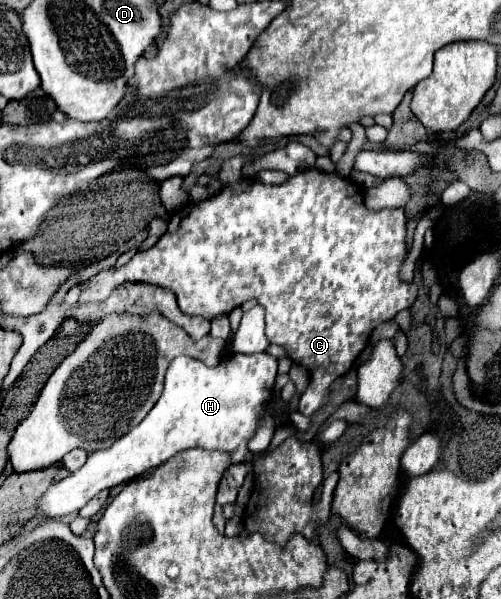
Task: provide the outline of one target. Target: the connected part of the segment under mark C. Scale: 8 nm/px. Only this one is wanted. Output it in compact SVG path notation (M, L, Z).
M306 169L300 171L296 175L292 175L286 183L282 185L266 185L262 181L256 179L240 179L232 185L222 187L220 193L194 203L194 205L186 205L184 209L180 209L170 221L168 221L168 231L158 239L158 243L154 247L150 247L148 251L138 251L124 267L112 271L100 271L98 275L94 275L90 279L90 285L82 291L80 301L102 301L106 299L118 285L126 283L126 281L140 281L140 283L150 283L150 285L160 285L160 287L168 287L176 297L178 297L178 307L182 313L186 315L196 315L196 317L204 317L204 319L214 319L218 315L226 315L232 309L240 307L244 301L248 299L258 299L260 305L264 305L266 309L266 335L270 339L270 343L278 343L286 349L288 357L298 363L304 365L310 371L310 385L304 391L304 395L300 397L300 407L298 411L304 415L312 415L314 411L318 411L324 403L326 403L326 393L328 387L332 385L334 379L338 379L340 375L344 375L356 361L356 357L366 349L368 345L368 337L372 333L372 329L376 329L380 323L390 321L396 317L396 313L400 313L402 309L408 309L418 293L418 287L414 283L402 283L398 279L398 271L400 265L406 257L406 215L404 209L380 209L380 211L372 211L364 205L364 189L356 187L354 181L350 179L342 179L336 173L324 173L320 169Z

